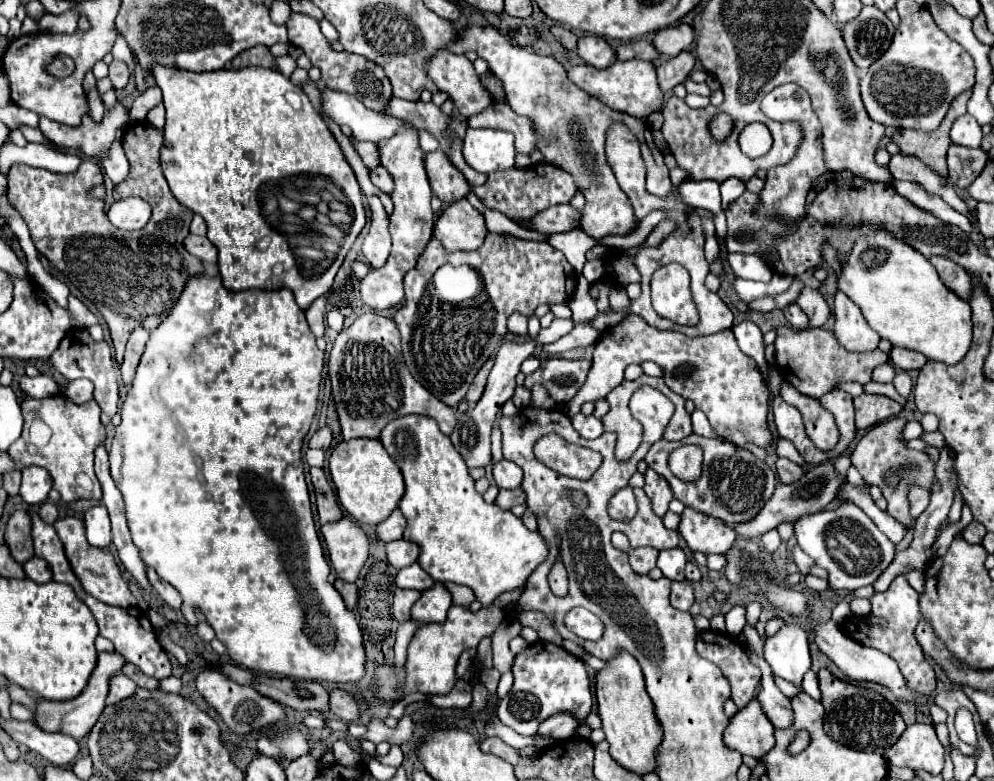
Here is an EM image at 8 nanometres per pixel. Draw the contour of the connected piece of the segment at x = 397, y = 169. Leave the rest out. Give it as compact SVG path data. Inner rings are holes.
M405 123L391 139L387 139L381 147L381 165L393 175L395 191L391 199L395 203L395 211L389 217L389 233L393 239L393 249L387 263L379 269L371 269L361 285L361 301L373 309L389 309L403 301L403 275L415 267L419 255L423 253L427 241L433 235L435 215L431 209L431 187L425 171L425 151L419 145L419 131Z

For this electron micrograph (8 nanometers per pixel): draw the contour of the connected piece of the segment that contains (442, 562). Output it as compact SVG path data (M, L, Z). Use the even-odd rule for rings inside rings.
M423 415L397 417L387 423L387 427L379 435L379 441L395 459L405 477L405 495L399 503L399 509L407 519L403 537L419 545L421 553L417 563L435 581L467 585L473 589L475 597L481 603L493 603L493 599L501 593L521 589L527 583L527 577L547 559L547 541L539 531L529 531L523 521L511 511L483 501L483 497L475 491L475 481L471 479L463 457L455 451L455 447L451 447L451 439L439 431L435 419Z

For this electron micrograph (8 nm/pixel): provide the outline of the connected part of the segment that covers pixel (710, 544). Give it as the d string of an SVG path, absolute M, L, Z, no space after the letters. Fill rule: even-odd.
M689 507L681 513L679 533L691 551L701 553L725 553L737 537L731 525Z

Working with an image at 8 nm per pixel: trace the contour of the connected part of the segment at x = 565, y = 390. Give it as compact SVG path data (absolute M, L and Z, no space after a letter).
M547 357L541 361L541 367L525 377L525 387L531 389L535 383L541 383L549 395L557 403L569 403L577 389L585 383L587 371L591 367L591 361L587 359L559 359L559 357Z

